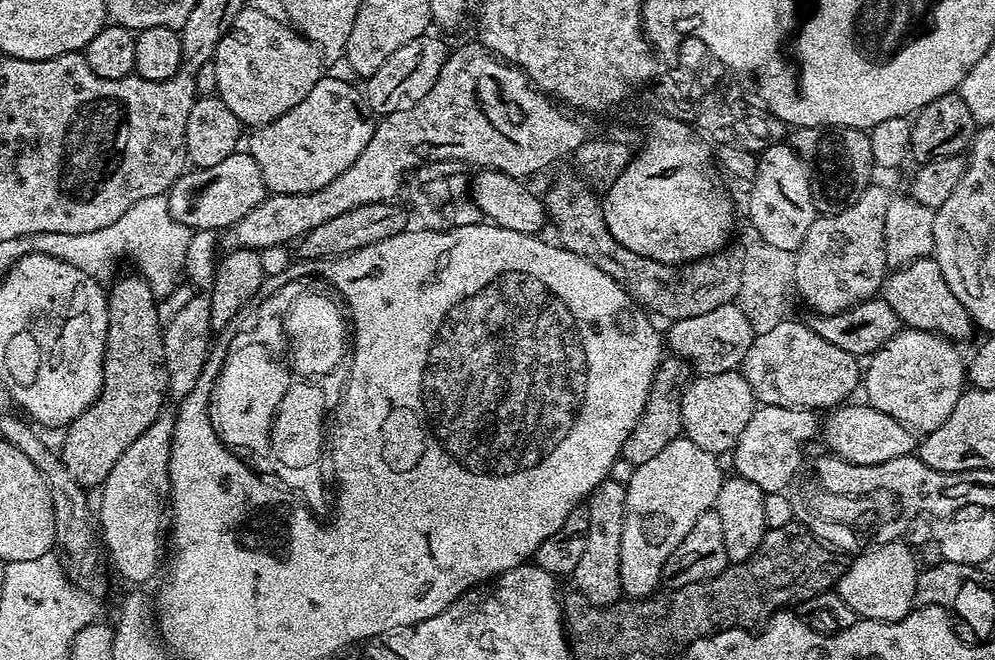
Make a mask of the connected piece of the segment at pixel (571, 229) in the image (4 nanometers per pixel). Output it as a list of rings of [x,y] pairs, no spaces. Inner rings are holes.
[[[561,171],[555,175],[556,180],[549,188],[547,194],[544,194],[545,211],[549,216],[550,222],[558,234],[557,241],[561,247],[578,254],[580,258],[585,258],[592,266],[597,266],[598,270],[604,271],[604,264],[612,264],[616,260],[616,252],[620,252],[620,242],[610,234],[605,222],[605,212],[603,203],[599,195],[593,190],[592,186],[577,173]]]

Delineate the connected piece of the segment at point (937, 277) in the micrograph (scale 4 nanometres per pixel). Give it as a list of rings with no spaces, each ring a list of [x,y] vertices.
[[[935,258],[911,260],[909,264],[889,271],[882,289],[882,298],[898,314],[901,325],[927,332],[937,332],[947,340],[961,342],[974,332],[972,315],[954,298],[954,290],[946,286],[946,278],[942,274],[942,266],[938,266]]]

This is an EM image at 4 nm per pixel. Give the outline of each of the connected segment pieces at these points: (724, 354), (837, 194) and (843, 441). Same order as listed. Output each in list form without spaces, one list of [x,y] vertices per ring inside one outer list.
[[[736,302],[719,306],[706,314],[673,320],[667,327],[666,344],[671,355],[680,357],[691,367],[693,364],[697,368],[695,371],[702,376],[737,371],[743,365],[746,350],[750,350],[758,335],[750,324],[750,318],[746,318],[746,314]]]
[[[798,128],[791,133],[790,143],[812,173],[812,197],[817,213],[831,214],[850,207],[873,183],[874,165],[867,131],[859,128]]]
[[[845,402],[829,411],[822,420],[822,440],[829,453],[839,456],[841,460],[858,466],[874,466],[890,462],[890,458],[911,456],[917,451],[918,436],[898,418],[882,414],[882,410],[873,408],[867,402],[852,404]]]

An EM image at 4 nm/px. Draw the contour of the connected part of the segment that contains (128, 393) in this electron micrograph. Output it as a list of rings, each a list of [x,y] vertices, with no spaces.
[[[131,275],[122,277],[120,281],[117,279],[111,285],[112,292],[110,288],[107,293],[108,329],[104,343],[102,390],[95,402],[73,424],[67,425],[63,433],[65,436],[62,459],[66,470],[70,470],[70,474],[74,474],[74,478],[88,490],[103,484],[118,458],[121,458],[137,441],[138,436],[165,411],[164,400],[169,399],[167,370],[163,360],[162,318],[160,320],[160,312],[156,309],[158,297],[152,293],[143,276]]]

